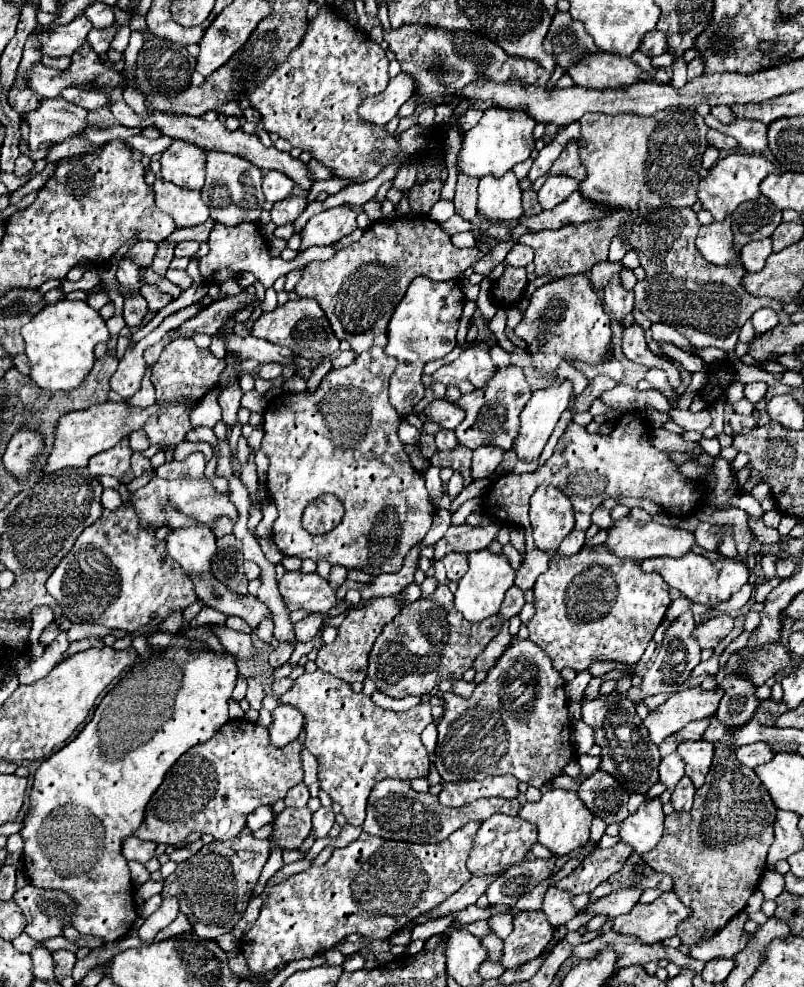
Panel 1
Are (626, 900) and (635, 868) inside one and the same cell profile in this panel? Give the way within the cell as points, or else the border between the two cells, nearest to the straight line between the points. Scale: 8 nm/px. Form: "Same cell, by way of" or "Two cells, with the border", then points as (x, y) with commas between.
Two cells, with the border (590, 903), (594, 903), (596, 900), (612, 894), (612, 892), (626, 888), (639, 888), (643, 891)

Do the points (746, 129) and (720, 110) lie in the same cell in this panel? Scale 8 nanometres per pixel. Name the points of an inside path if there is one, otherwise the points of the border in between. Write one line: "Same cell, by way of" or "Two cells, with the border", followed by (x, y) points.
Two cells, with the border (711, 113), (712, 116), (715, 116), (718, 120), (720, 120), (720, 122), (722, 122), (722, 124), (733, 124), (735, 122), (735, 119)

